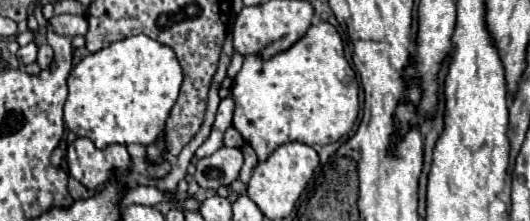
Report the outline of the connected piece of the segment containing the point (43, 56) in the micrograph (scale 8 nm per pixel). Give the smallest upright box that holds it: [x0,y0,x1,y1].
[37,44,53,68]

